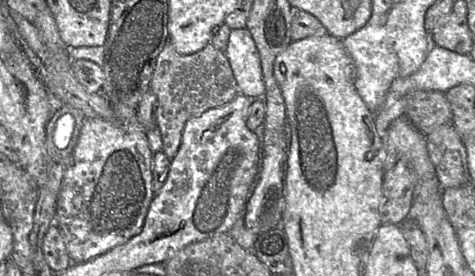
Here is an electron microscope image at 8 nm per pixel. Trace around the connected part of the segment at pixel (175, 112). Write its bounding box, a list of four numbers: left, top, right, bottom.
[150,41,239,160]

